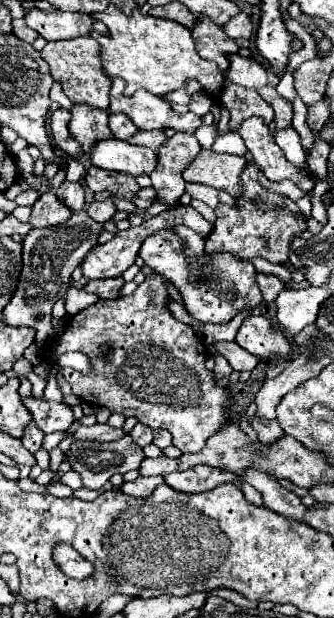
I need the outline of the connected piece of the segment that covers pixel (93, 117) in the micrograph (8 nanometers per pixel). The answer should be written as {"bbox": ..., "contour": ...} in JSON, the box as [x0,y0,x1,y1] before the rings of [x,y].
{"bbox":[70,105,114,155],"contour":[[[72,105],[70,115],[70,133],[82,145],[86,155],[92,153],[92,147],[98,141],[114,137],[108,129],[108,111],[90,109],[88,105]]]}

